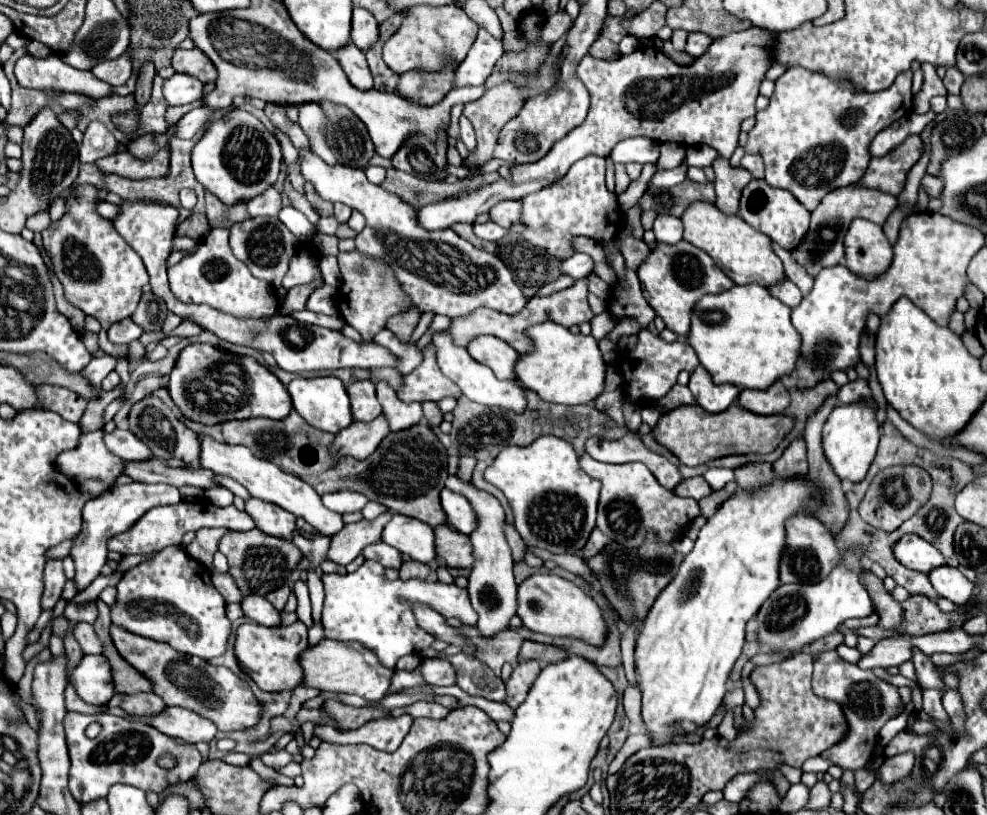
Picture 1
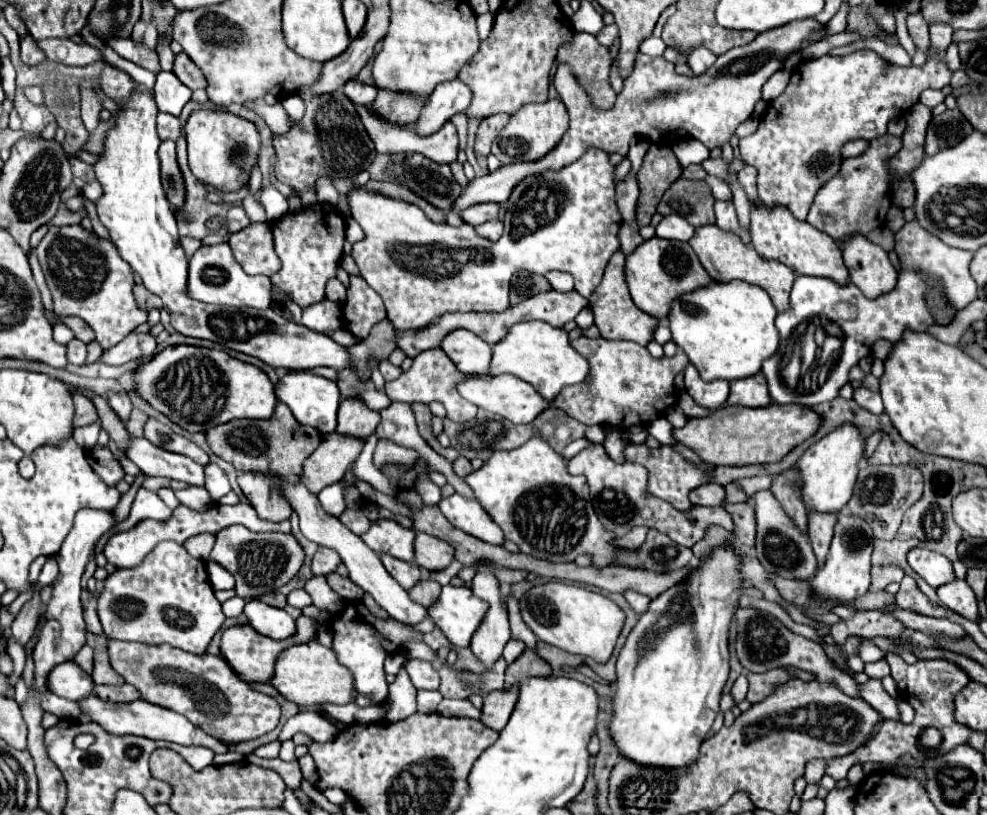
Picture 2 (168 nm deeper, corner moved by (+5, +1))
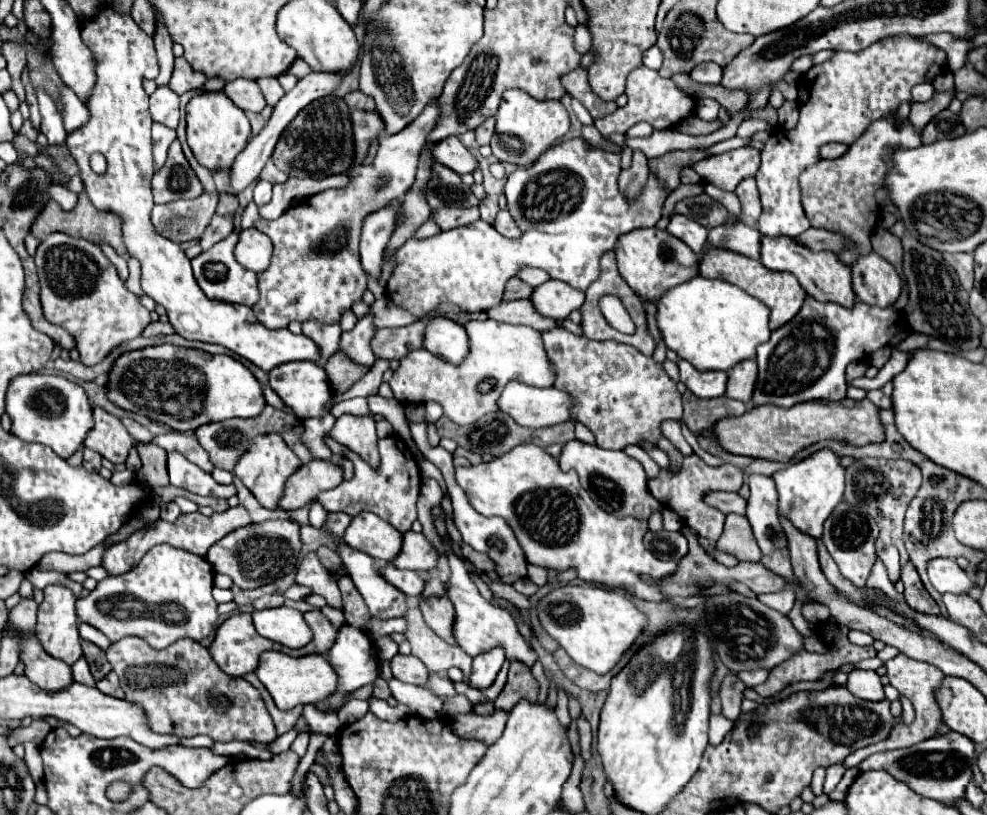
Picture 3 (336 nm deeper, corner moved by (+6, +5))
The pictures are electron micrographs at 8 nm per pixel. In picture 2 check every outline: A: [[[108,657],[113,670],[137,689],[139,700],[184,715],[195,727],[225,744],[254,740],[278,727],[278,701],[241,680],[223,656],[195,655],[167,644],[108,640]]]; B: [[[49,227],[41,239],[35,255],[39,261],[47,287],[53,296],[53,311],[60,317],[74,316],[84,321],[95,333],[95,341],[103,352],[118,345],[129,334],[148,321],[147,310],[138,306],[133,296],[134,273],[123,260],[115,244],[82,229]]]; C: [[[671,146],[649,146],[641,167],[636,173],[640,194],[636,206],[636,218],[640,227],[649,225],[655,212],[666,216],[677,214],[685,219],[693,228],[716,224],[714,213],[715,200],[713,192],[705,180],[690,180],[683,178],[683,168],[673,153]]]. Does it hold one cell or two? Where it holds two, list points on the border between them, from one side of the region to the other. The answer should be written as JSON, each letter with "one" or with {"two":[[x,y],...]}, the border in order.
{"A":"one","B":"one","C":{"two":[[681,176],[663,193],[656,208],[657,211]]}}

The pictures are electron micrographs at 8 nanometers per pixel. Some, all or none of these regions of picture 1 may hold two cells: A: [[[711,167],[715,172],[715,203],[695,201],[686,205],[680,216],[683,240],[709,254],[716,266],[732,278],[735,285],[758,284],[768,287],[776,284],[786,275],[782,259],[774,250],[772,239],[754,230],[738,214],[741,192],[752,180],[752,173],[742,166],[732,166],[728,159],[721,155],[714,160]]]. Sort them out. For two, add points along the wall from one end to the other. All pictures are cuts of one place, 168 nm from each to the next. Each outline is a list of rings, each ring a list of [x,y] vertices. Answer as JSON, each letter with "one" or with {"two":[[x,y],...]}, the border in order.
{"A":{"two":[[714,205],[717,205],[726,213],[737,213]]}}

